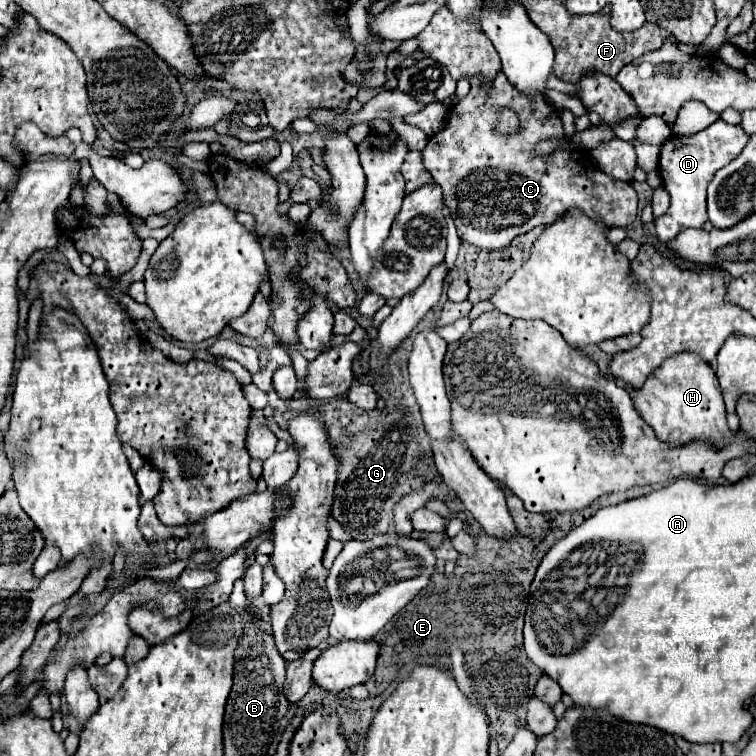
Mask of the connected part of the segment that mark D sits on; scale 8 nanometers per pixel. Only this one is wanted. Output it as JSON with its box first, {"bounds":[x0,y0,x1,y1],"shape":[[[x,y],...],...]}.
{"bounds":[654,120,748,242],"shape":[[[724,120],[714,122],[702,132],[684,138],[670,138],[660,150],[660,178],[670,194],[670,208],[664,216],[654,220],[656,236],[660,242],[672,240],[684,228],[702,228],[706,216],[706,186],[714,174],[732,162],[748,142],[748,134],[740,126],[726,124]]]}

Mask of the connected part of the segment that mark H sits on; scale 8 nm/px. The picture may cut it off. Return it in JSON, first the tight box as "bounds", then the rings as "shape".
{"bounds":[630,354,734,450],"shape":[[[676,354],[668,358],[640,390],[630,390],[630,396],[636,410],[640,410],[640,416],[652,426],[656,436],[670,446],[708,442],[716,450],[722,450],[734,436],[726,424],[726,408],[718,378],[712,366],[700,360],[696,354]]]}

